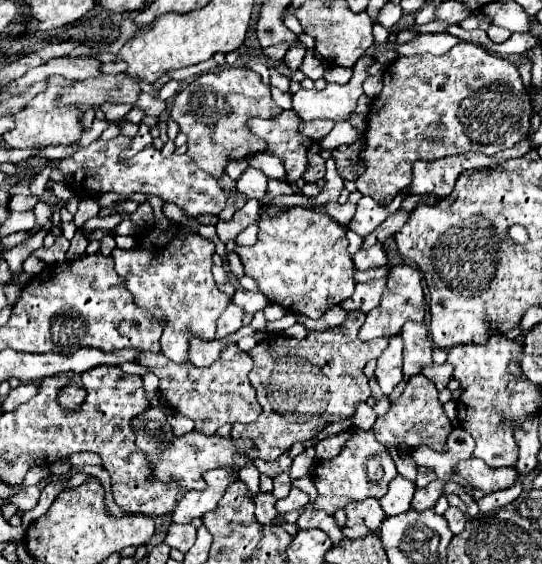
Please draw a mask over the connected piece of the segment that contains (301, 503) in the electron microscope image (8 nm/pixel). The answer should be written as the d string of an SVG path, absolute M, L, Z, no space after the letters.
M292 487L290 495L286 499L278 499L276 501L276 509L280 513L288 513L288 511L294 511L294 509L302 509L308 505L308 495L296 487Z

